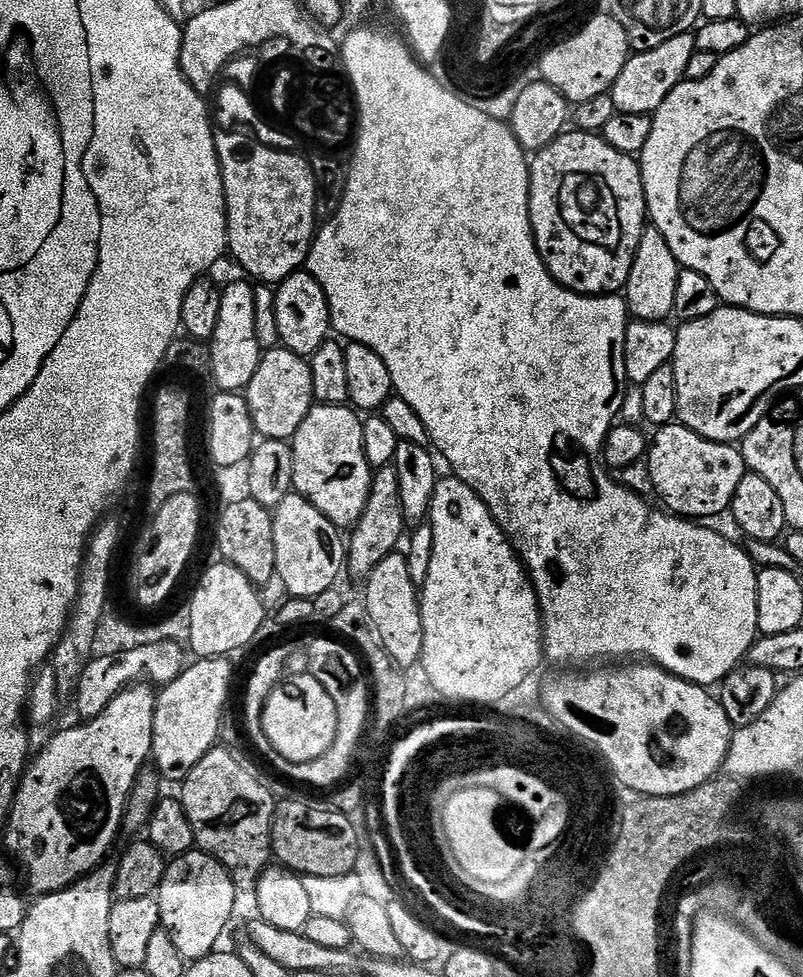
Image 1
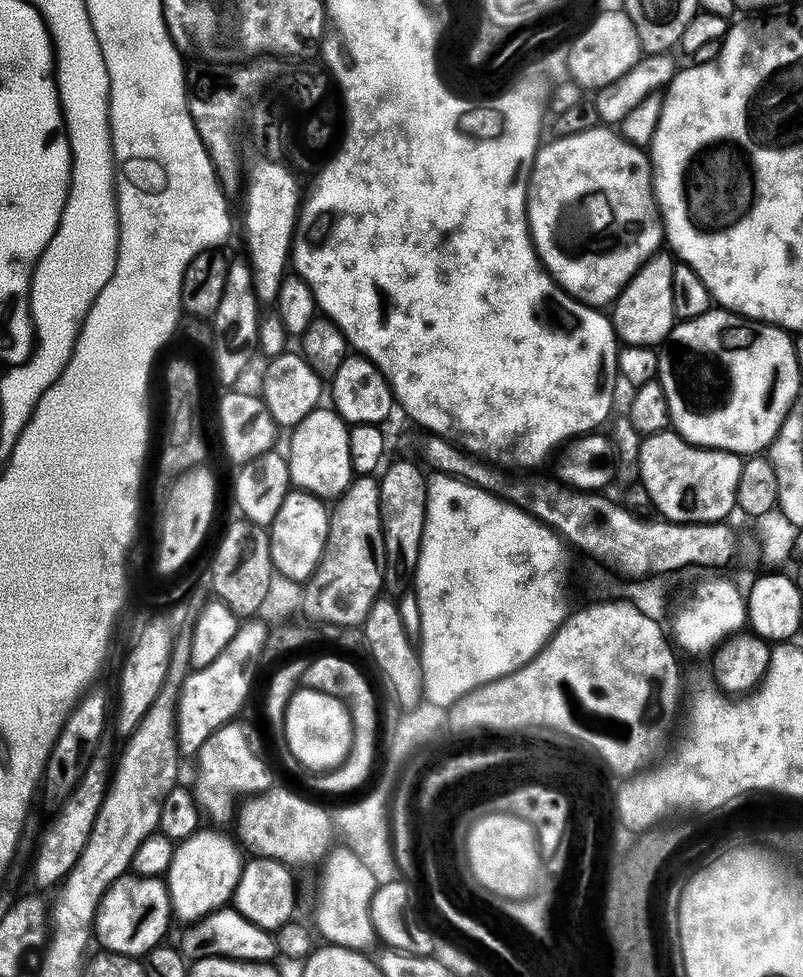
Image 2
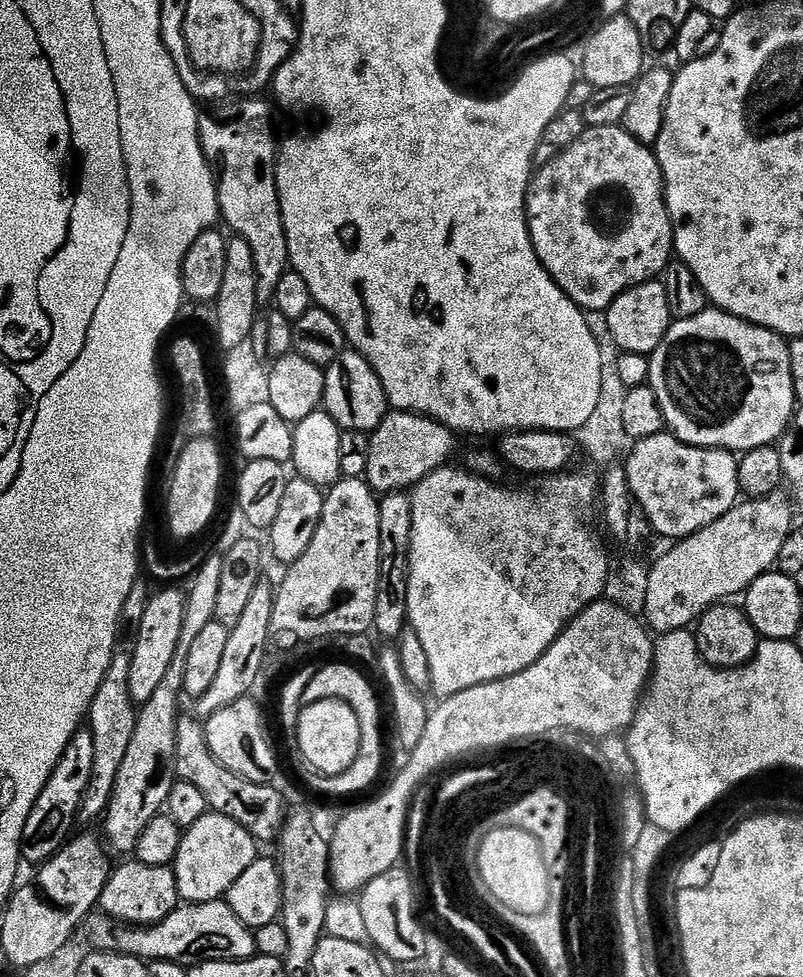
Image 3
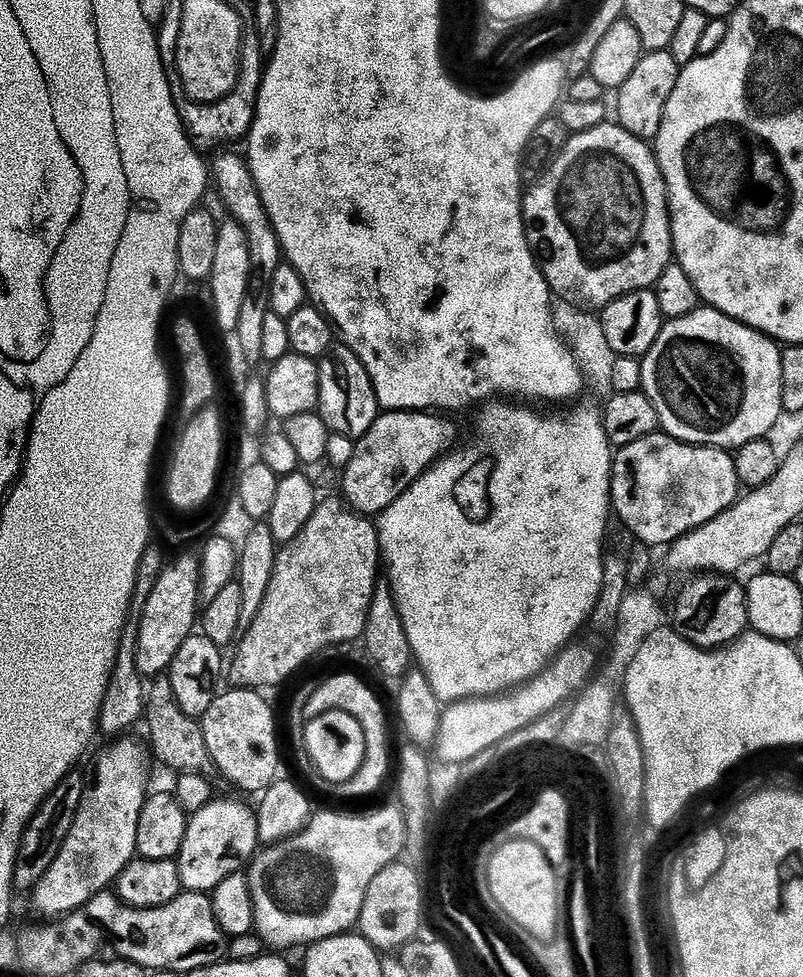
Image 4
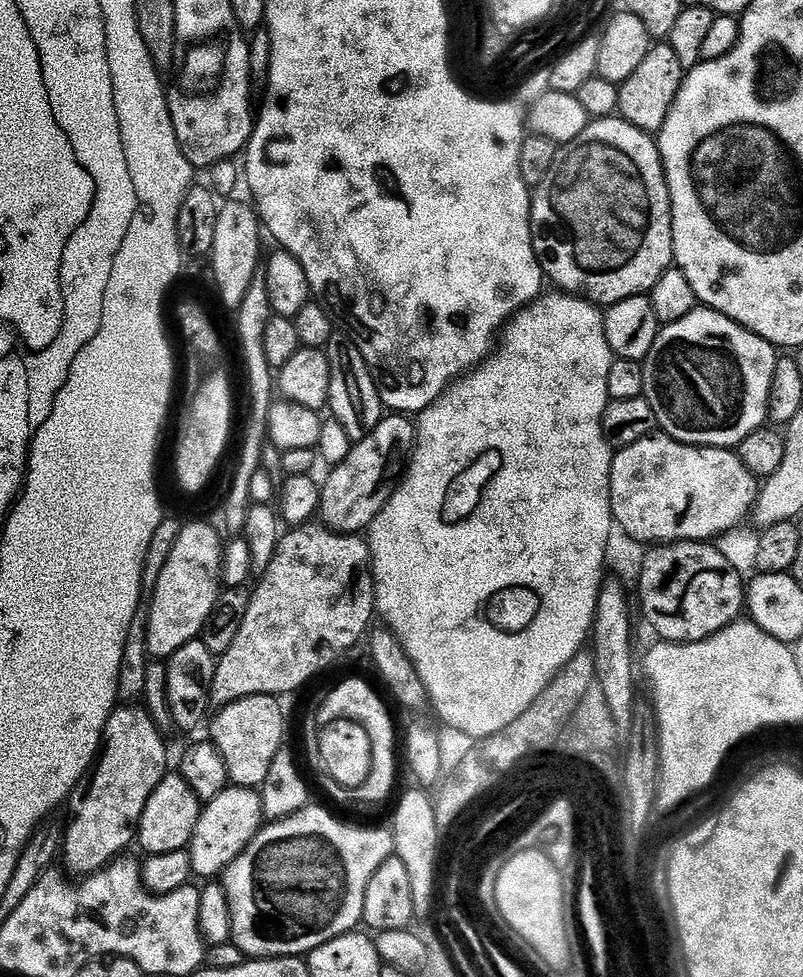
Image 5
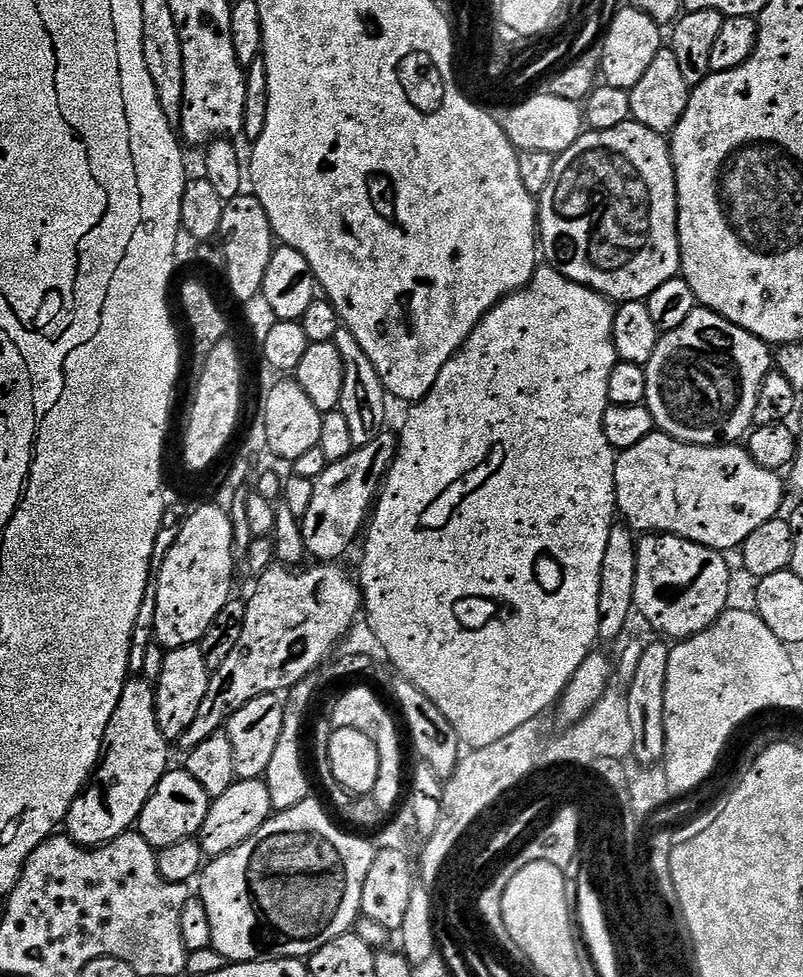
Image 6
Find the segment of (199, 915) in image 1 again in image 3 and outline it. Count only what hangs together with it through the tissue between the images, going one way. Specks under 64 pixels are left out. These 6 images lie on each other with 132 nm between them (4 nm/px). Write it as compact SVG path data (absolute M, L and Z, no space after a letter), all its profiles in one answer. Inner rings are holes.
M209 811L207 816L198 818L181 835L180 849L176 855L174 871L181 901L190 904L205 904L211 900L227 897L230 886L242 878L242 870L258 858L258 842L245 828L230 818Z

